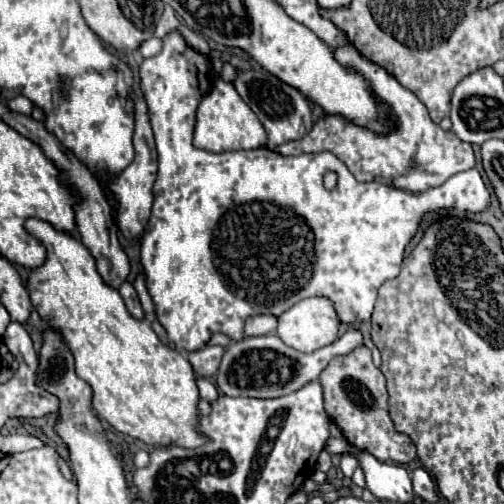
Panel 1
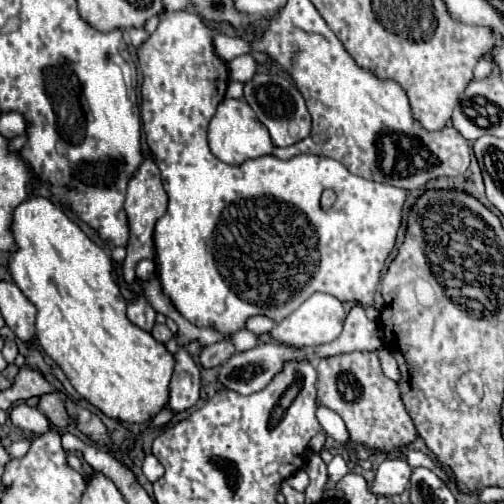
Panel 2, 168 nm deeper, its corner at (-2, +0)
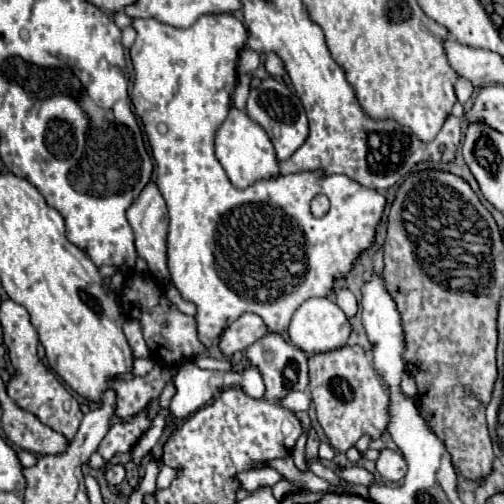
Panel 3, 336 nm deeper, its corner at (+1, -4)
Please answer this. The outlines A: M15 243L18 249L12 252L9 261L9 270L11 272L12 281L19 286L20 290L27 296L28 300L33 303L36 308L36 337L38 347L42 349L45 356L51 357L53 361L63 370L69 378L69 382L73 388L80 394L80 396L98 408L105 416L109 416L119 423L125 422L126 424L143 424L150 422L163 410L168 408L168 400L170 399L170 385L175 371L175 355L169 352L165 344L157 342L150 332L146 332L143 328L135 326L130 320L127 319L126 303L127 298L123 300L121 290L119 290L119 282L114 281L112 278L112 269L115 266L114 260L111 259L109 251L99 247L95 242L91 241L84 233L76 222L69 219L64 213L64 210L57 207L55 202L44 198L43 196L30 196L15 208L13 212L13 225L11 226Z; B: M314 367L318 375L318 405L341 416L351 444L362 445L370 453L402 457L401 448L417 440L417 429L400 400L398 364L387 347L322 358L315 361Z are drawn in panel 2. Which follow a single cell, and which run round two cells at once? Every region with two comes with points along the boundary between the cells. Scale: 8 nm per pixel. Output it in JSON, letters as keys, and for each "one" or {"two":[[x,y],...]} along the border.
{"A":"one","B":{"two":[[377,351],[376,354],[381,370],[396,382]]}}

